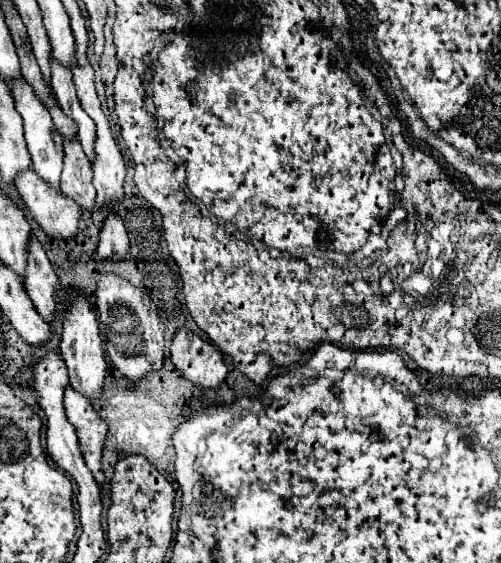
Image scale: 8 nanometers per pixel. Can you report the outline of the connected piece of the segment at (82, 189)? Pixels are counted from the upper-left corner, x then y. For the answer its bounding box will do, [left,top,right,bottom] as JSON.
[60,139,96,213]

